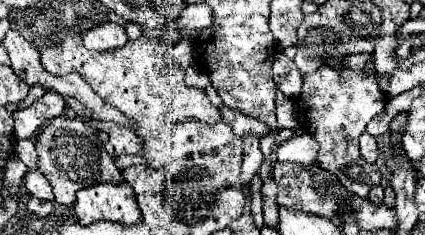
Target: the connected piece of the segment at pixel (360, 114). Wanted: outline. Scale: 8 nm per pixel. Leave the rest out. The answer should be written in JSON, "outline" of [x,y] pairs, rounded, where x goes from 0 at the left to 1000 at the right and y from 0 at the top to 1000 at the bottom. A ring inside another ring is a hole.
{"outline":[[[751,285],[741,311],[713,328],[713,379],[699,421],[704,506],[713,557],[741,583],[755,617],[751,702],[793,745],[798,779],[845,838],[864,838],[868,804],[896,770],[896,736],[882,702],[868,702],[845,651],[845,574],[859,557],[864,523],[901,481],[906,413],[892,387],[887,319],[859,319],[854,294],[831,294],[816,311],[798,311],[779,285]]]}

